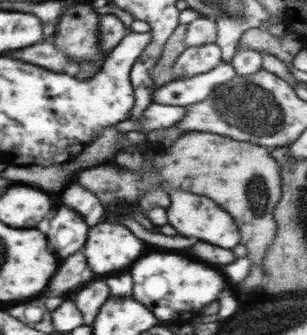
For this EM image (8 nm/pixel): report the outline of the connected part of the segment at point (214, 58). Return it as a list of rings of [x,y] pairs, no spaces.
[[[215,43],[185,49],[172,67],[174,79],[185,79],[199,73],[207,73],[223,60],[223,52]]]

